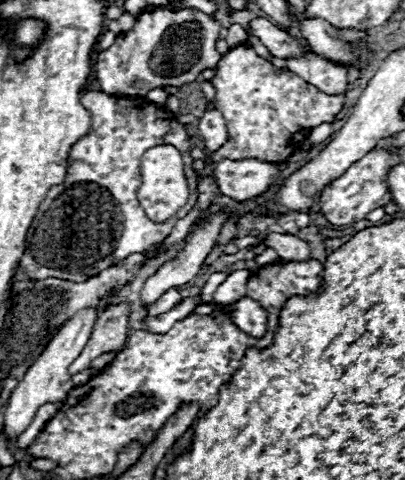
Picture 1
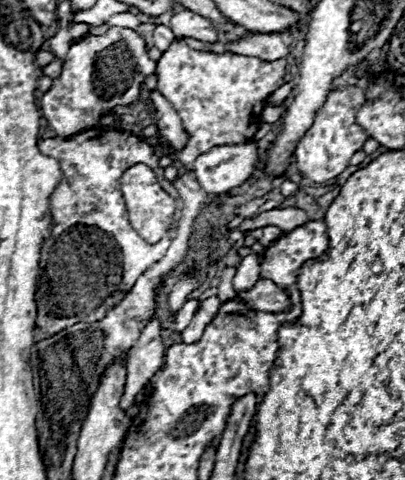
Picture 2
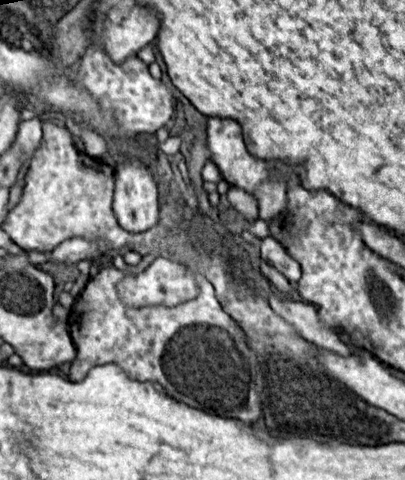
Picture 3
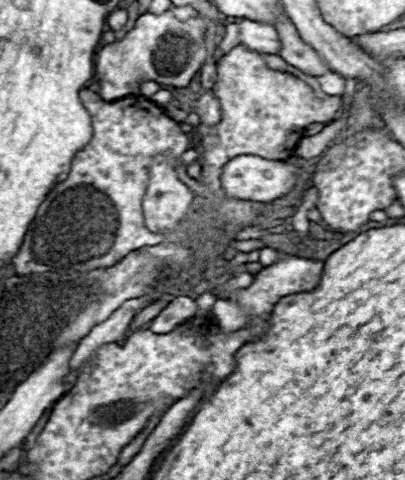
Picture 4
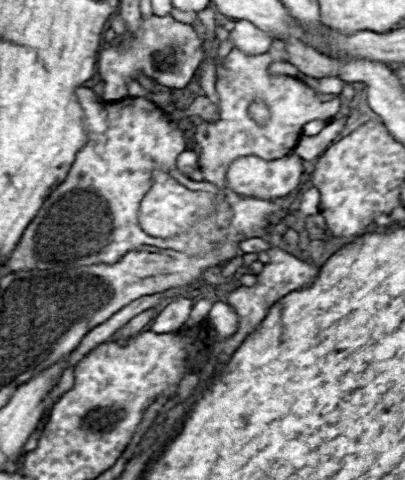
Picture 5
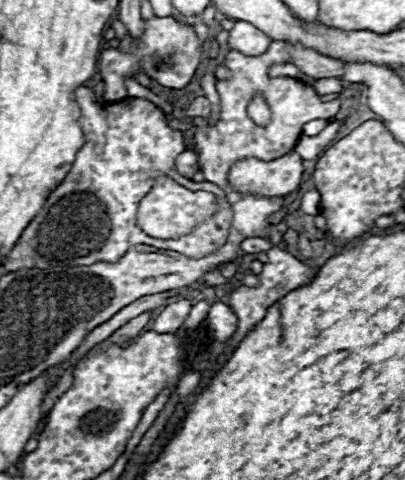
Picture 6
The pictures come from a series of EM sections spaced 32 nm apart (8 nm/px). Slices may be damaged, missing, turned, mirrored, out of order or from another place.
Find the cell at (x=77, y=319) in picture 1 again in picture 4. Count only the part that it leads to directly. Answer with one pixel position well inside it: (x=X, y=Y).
(x=13, y=423)

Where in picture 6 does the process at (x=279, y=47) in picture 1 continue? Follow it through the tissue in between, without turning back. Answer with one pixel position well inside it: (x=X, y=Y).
(x=244, y=38)

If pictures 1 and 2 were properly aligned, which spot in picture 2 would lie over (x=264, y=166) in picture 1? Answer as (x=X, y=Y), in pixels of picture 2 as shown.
(x=235, y=149)

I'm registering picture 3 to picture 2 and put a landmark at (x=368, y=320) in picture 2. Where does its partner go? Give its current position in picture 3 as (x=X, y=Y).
(x=315, y=95)

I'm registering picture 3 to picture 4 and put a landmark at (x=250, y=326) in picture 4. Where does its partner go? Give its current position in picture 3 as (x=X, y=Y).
(x=281, y=182)

